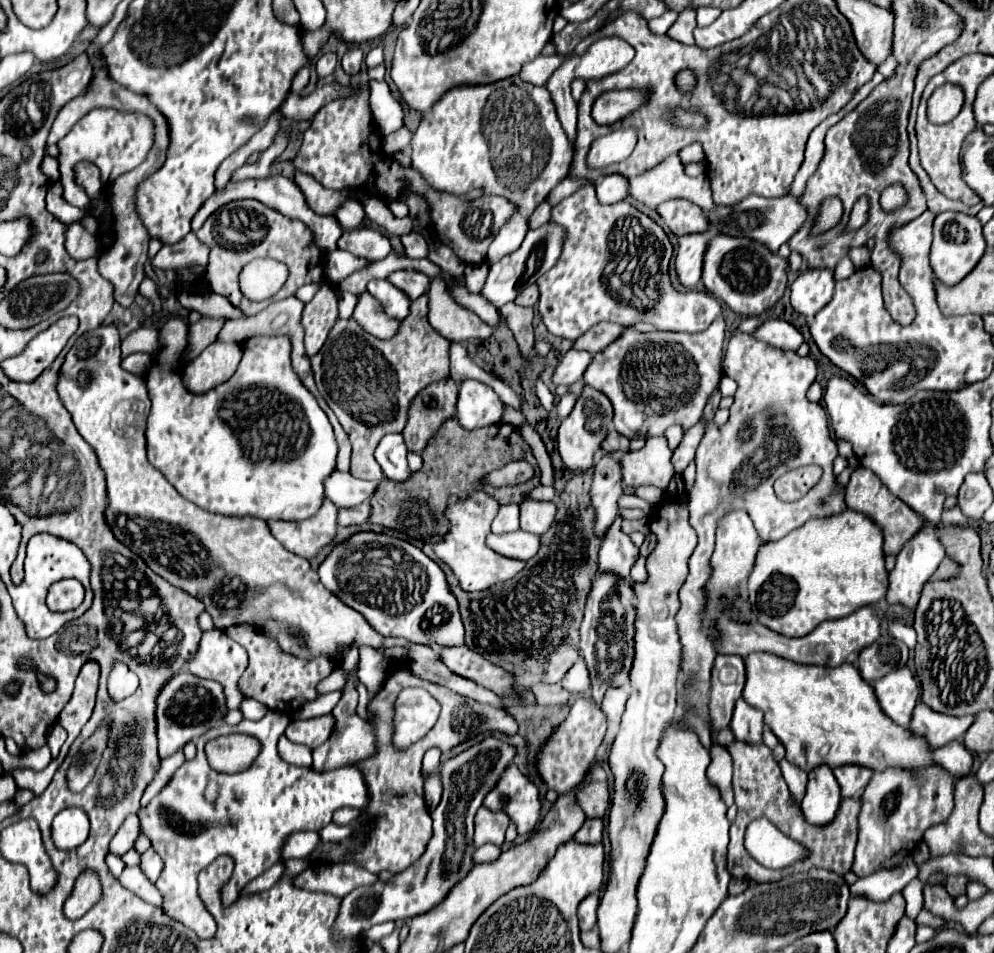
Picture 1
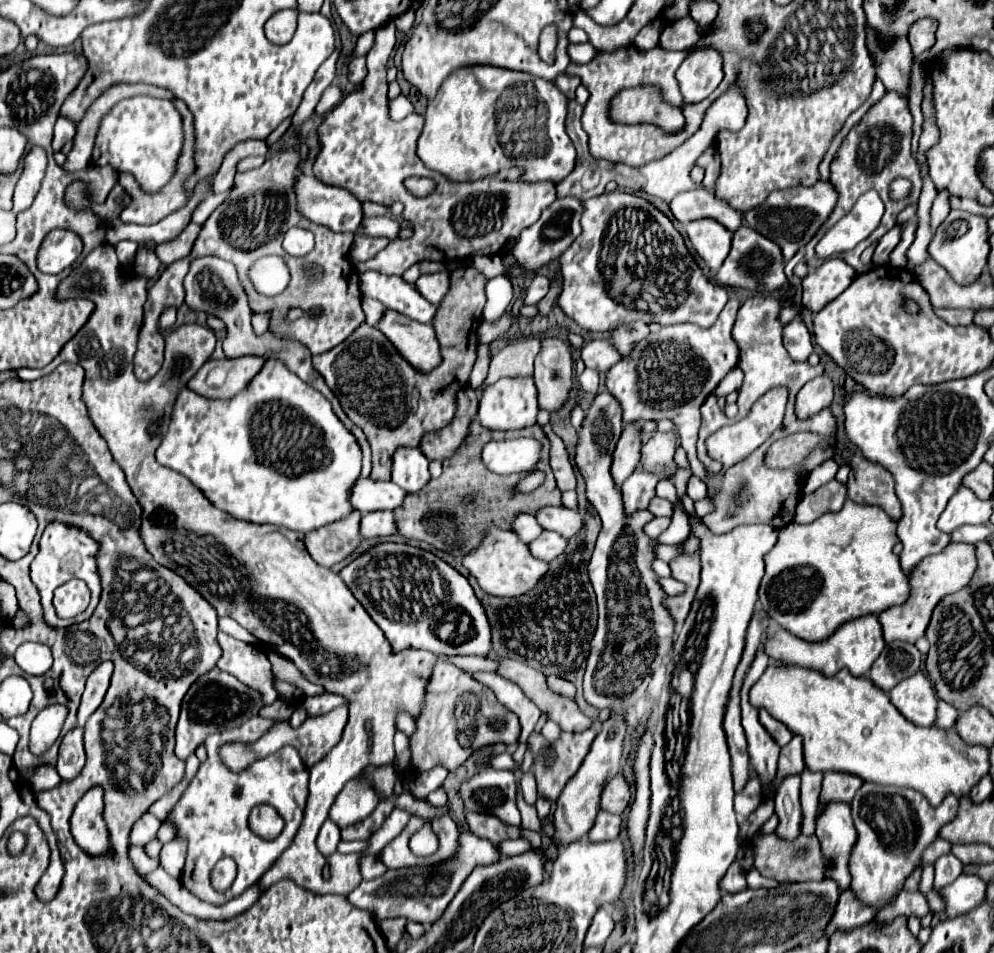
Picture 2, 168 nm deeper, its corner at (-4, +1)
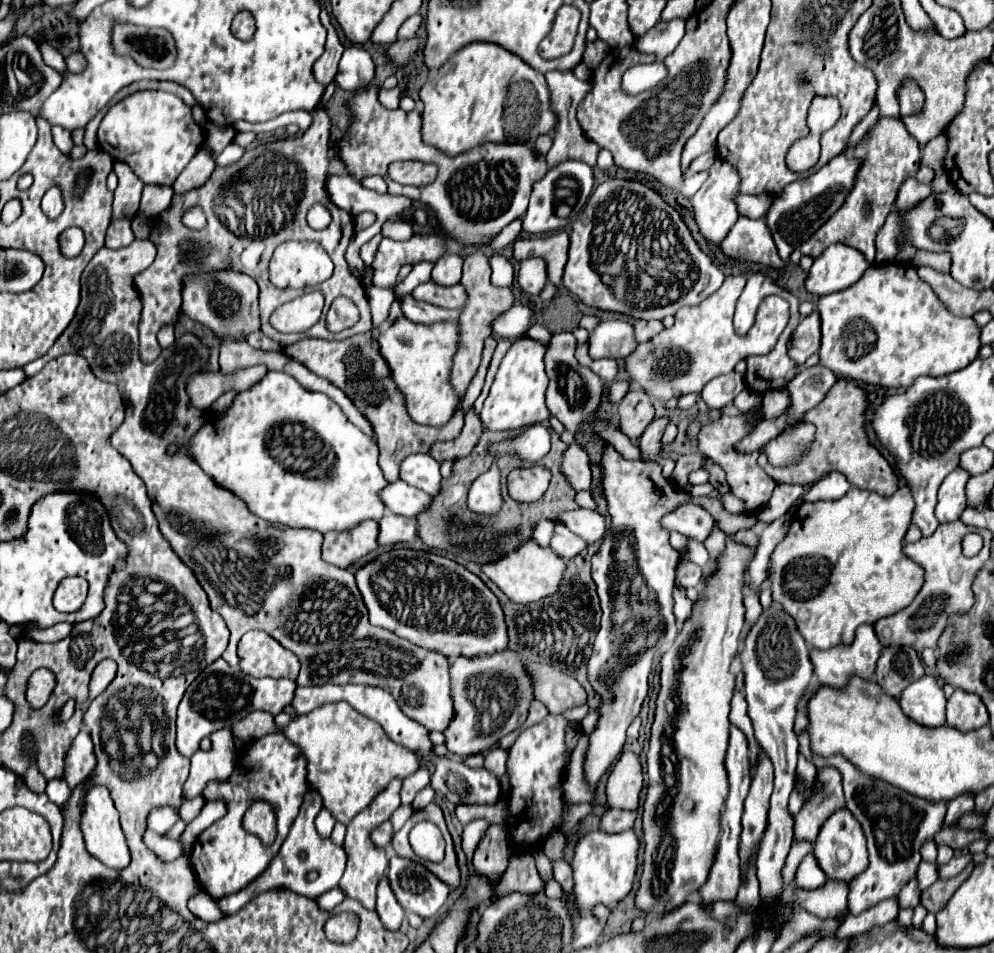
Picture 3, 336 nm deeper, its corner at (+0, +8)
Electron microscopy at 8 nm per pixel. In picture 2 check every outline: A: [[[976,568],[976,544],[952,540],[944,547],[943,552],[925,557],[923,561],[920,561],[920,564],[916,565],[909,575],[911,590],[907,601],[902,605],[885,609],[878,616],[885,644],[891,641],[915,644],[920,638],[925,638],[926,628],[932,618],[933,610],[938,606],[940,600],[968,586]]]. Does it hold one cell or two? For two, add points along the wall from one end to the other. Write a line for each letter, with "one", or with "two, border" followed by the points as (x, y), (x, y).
A: one

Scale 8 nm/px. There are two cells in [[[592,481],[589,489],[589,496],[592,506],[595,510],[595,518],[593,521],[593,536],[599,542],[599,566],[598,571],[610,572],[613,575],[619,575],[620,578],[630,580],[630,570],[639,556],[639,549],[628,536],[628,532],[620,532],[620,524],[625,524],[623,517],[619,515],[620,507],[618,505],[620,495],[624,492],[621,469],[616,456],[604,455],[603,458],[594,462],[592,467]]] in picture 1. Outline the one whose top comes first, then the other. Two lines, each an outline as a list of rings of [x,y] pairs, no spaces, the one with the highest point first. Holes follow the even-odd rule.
[[[604,455],[603,458],[594,462],[592,467],[592,481],[589,489],[589,496],[595,510],[593,521],[593,536],[598,542],[602,541],[603,536],[608,531],[609,526],[620,516],[618,505],[620,495],[624,492],[621,469],[616,456]]]
[[[621,516],[609,526],[602,541],[599,542],[598,571],[610,572],[630,580],[630,570],[639,556],[639,549],[631,542],[628,532],[620,532],[620,524],[625,524]]]

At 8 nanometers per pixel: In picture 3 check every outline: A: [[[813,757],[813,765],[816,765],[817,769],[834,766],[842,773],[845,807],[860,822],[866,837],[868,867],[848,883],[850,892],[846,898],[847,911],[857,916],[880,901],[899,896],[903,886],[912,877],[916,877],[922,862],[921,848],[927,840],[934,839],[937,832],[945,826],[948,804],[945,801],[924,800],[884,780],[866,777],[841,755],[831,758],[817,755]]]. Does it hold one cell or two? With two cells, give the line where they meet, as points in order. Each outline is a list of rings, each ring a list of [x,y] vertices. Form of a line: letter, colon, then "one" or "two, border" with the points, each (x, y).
A: one

